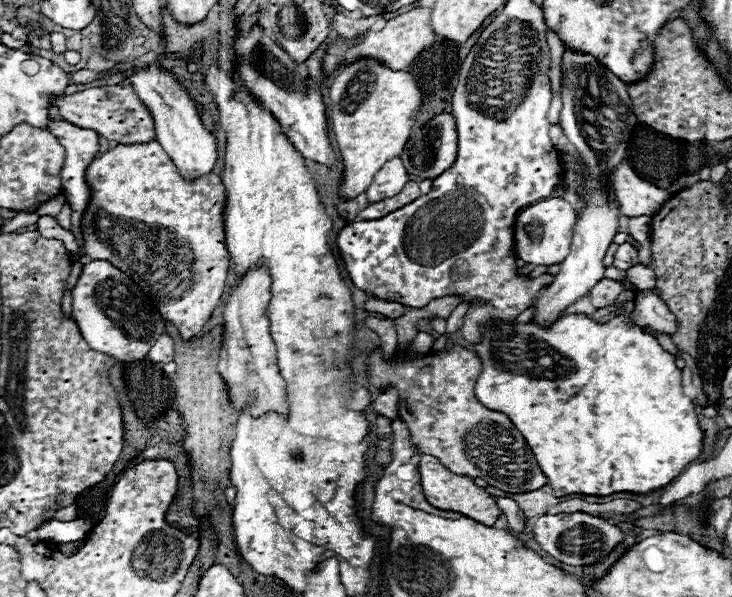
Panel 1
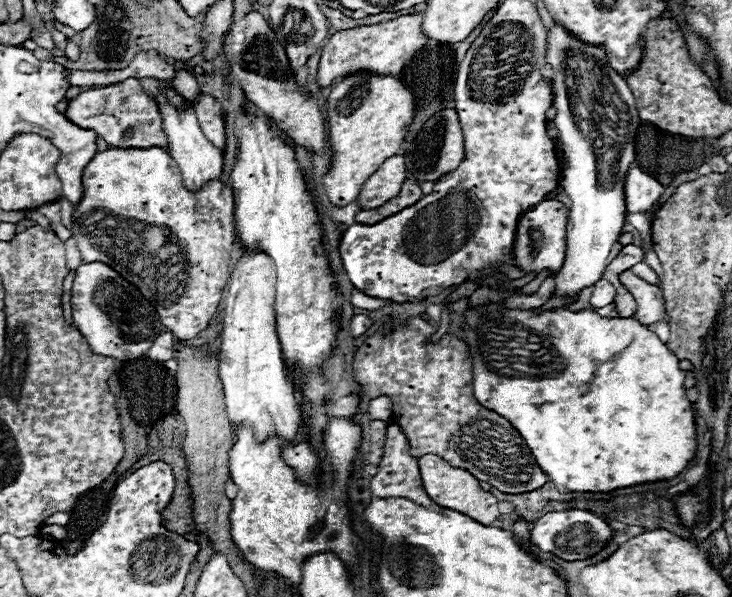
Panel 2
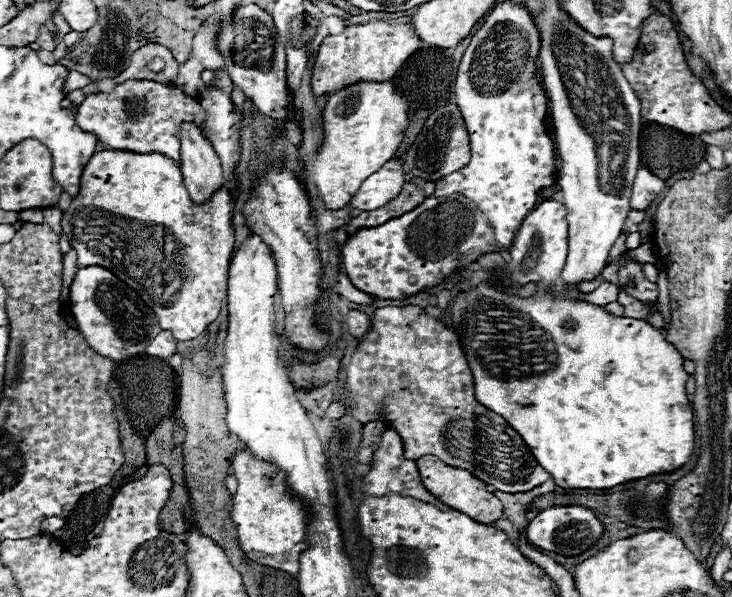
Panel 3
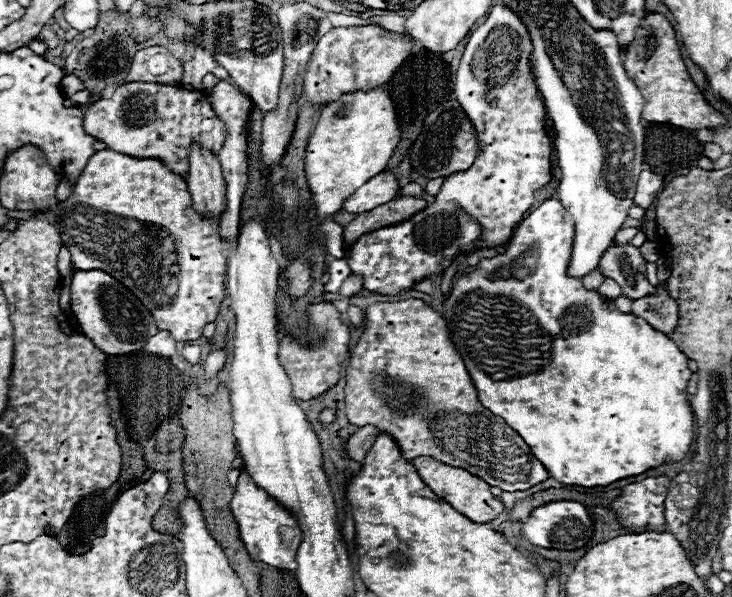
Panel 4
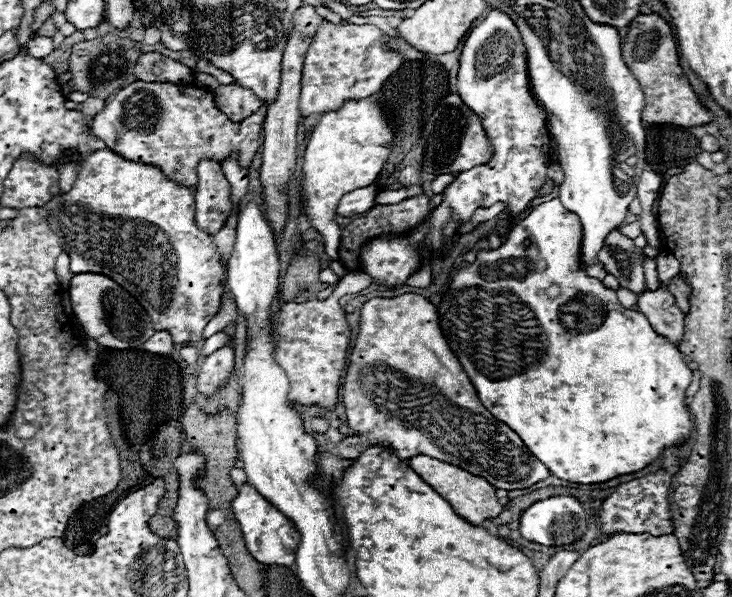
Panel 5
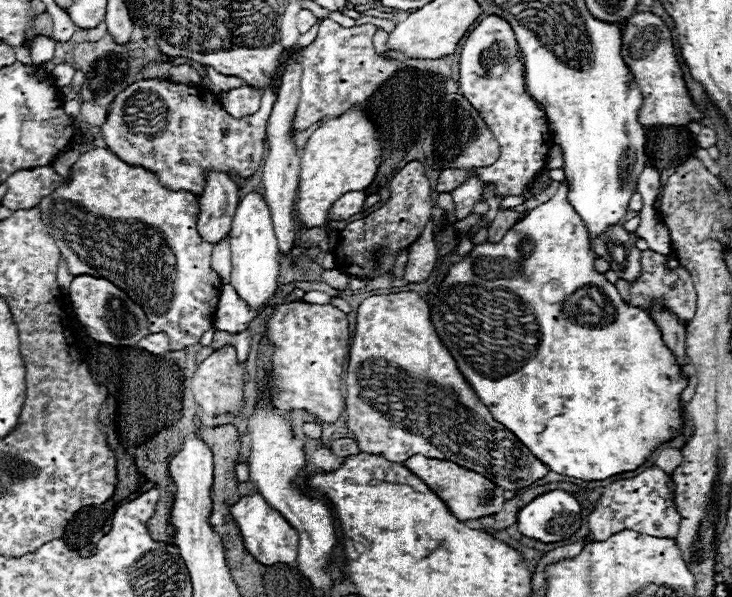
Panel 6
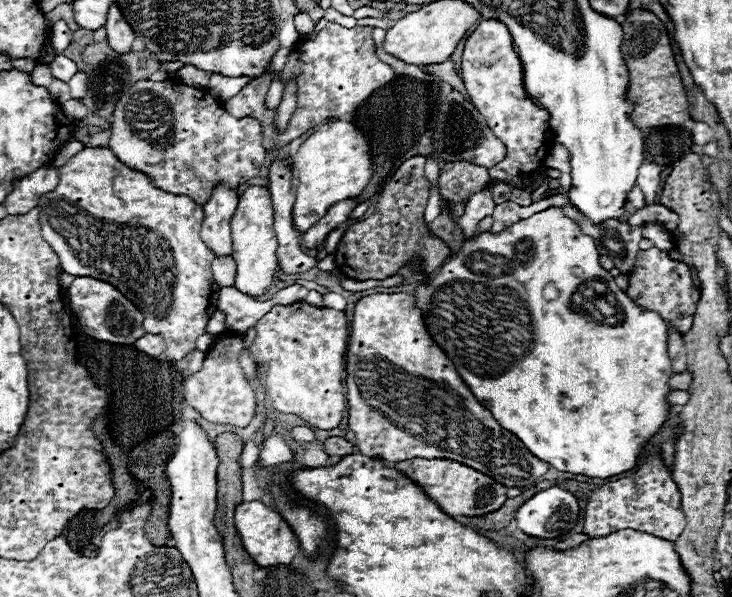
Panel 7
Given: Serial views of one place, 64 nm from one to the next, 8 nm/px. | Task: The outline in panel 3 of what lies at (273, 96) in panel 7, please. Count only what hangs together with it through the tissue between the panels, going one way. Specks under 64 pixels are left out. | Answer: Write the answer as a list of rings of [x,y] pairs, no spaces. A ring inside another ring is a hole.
[[[128,80],[110,94],[88,94],[86,100],[78,106],[76,122],[84,132],[96,134],[96,138],[100,142],[108,144],[112,150],[138,152],[138,154],[160,152],[160,154],[168,156],[170,160],[174,160],[178,166],[180,166],[180,130],[178,130],[178,126],[182,122],[194,122],[200,128],[200,132],[206,136],[206,130],[204,130],[206,112],[200,106],[200,102],[194,96],[186,96],[176,86],[164,86],[164,84],[150,82],[150,80]]]

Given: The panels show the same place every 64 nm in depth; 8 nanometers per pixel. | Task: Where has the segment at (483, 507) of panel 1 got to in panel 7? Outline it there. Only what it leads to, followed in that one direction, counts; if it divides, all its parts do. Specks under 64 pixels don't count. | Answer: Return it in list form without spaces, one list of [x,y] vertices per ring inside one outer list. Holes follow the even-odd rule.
[[[412,458],[404,462],[396,462],[394,468],[402,472],[406,478],[416,482],[428,498],[432,498],[446,514],[458,514],[458,516],[484,516],[488,512],[498,510],[506,502],[506,490],[500,482],[492,480],[490,476],[484,476],[482,472],[476,472],[474,468],[468,468],[456,460],[448,458]]]

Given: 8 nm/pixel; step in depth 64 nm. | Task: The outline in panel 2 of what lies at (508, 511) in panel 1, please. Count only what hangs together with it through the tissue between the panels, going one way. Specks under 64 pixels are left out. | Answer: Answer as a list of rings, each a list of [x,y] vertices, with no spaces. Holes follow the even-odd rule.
[[[518,520],[518,522],[514,524],[514,534],[516,538],[519,540],[522,548],[525,549],[525,542],[530,538],[530,526],[528,526],[528,524],[524,524],[522,520]]]

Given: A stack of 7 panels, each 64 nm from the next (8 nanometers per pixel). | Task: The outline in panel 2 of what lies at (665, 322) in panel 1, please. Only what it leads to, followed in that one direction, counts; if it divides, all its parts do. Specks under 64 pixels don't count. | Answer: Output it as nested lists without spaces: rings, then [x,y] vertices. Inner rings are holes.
[[[632,270],[622,272],[620,282],[634,296],[638,304],[636,320],[640,320],[646,326],[662,320],[662,290],[658,286],[648,284],[640,276],[636,276]]]

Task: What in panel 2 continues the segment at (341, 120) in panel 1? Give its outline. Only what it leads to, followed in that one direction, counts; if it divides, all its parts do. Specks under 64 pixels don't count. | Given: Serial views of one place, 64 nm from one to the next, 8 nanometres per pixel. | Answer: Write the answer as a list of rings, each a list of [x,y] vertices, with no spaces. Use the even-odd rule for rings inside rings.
[[[360,72],[332,86],[326,112],[332,158],[322,176],[322,186],[334,206],[346,206],[356,200],[368,176],[372,176],[384,160],[400,152],[408,126],[412,124],[414,96],[394,76],[380,78]]]

